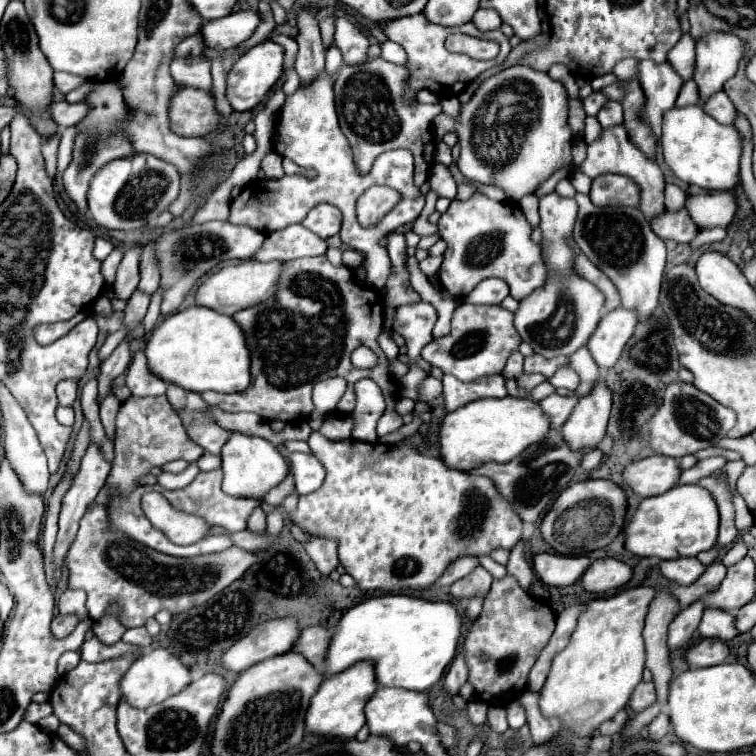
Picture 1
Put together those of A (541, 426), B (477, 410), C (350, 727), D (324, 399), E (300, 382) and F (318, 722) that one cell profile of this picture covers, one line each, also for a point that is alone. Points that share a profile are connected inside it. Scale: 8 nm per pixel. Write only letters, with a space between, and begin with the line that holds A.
A B
C F
D
E

